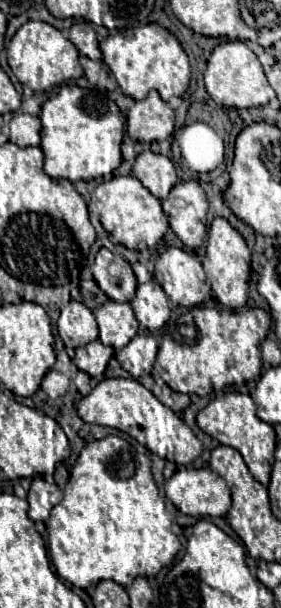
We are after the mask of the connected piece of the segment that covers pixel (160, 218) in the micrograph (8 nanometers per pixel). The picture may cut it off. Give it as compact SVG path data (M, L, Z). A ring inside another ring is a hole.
M130 175L114 177L112 181L98 185L92 193L92 203L90 205L88 203L88 212L96 232L97 224L102 223L102 227L116 243L132 251L136 251L142 243L146 243L148 247L156 245L168 231L168 219L162 211L160 201L136 177L130 177Z

